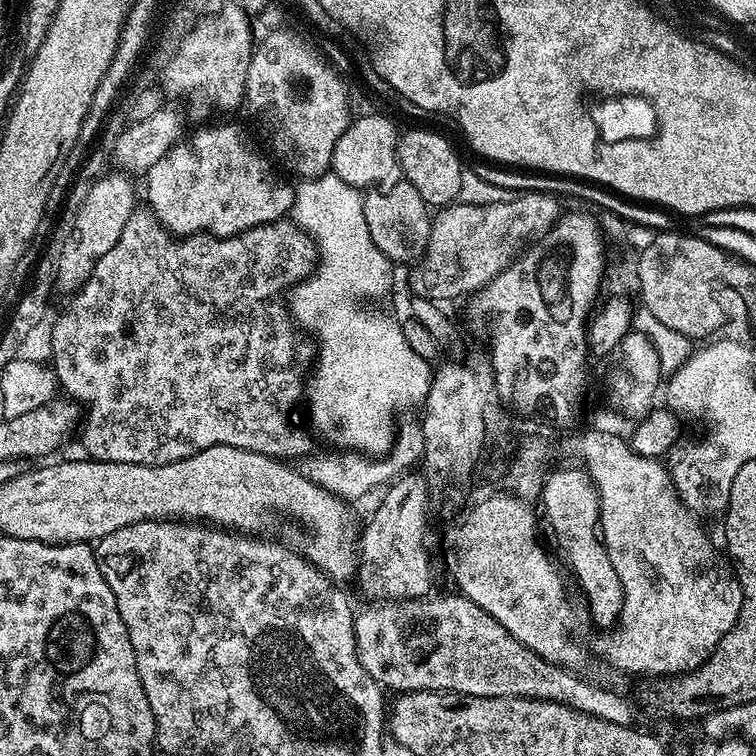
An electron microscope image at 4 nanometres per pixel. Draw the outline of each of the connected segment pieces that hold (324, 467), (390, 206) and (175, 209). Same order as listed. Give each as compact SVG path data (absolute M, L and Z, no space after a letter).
M403 413L398 420L396 440L391 451L385 457L368 457L360 452L329 452L316 457L316 454L305 457L298 466L308 481L314 482L323 489L330 490L335 496L351 504L359 503L368 498L374 489L382 484L387 485L400 473L417 464L423 459L425 450L425 434L422 432L421 419L413 413Z
M401 179L389 188L374 188L363 193L366 210L366 226L370 229L370 238L374 238L374 246L386 254L393 265L408 264L412 266L428 251L428 239L432 229L433 217L428 216L430 205L410 186L410 182Z
M212 124L209 128L198 129L192 137L180 140L172 146L164 158L159 159L154 166L150 166L146 173L148 179L146 204L152 209L161 226L167 228L176 238L187 238L197 234L222 237L236 236L239 232L245 232L256 226L285 219L291 213L294 202L293 185L291 183L288 185L272 169L273 161L265 155L261 145L253 140L248 137L246 129L239 128L236 124Z

